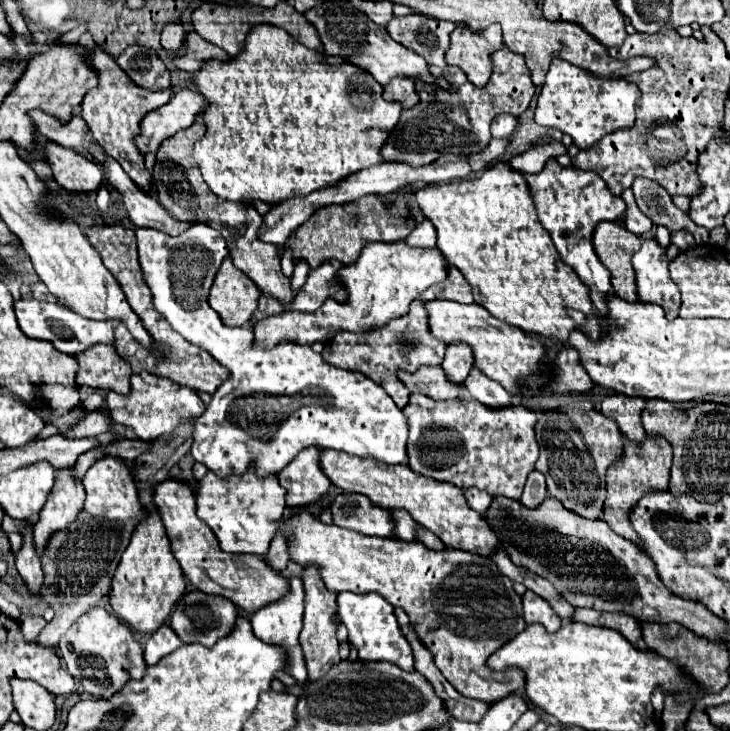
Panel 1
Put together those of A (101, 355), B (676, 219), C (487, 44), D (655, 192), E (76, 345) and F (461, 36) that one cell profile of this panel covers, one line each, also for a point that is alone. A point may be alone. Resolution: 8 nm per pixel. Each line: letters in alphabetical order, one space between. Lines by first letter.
A
B D
C F
E

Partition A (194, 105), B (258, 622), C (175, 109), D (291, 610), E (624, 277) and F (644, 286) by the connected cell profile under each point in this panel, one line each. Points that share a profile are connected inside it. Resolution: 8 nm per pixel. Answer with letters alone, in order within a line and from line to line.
A C
B D
E
F

